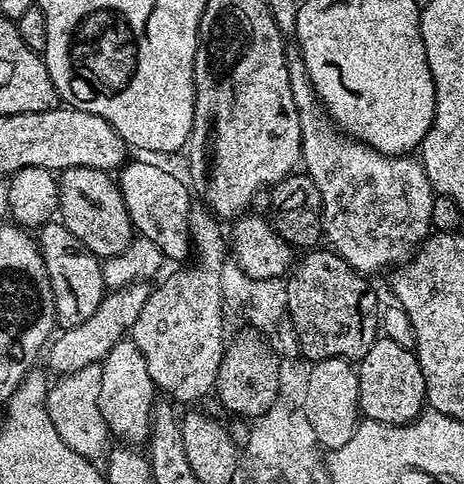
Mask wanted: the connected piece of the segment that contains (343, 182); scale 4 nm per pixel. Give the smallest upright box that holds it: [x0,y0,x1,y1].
[287,55,435,273]

